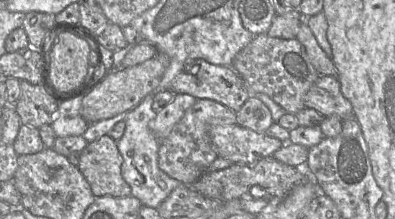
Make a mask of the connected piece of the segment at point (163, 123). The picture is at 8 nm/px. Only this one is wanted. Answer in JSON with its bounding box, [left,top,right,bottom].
[149,94,196,140]

